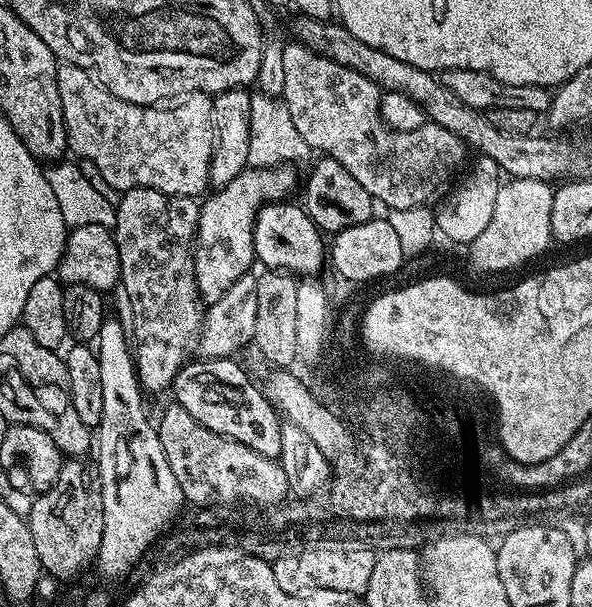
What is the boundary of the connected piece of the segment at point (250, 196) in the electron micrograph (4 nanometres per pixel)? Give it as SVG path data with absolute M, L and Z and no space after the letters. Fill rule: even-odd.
M284 165L278 167L263 167L263 168L246 168L241 174L235 176L233 179L229 181L229 183L223 185L221 188L218 188L214 192L212 192L204 201L200 204L198 223L199 225L196 227L195 238L193 242L193 258L195 261L195 275L196 275L196 285L199 288L199 295L204 302L210 303L212 301L216 301L217 299L221 299L221 295L225 295L225 291L229 291L229 287L233 287L233 283L237 283L237 279L241 279L246 273L252 272L253 266L256 264L255 259L255 248L253 247L253 231L255 230L255 221L256 215L259 214L259 208L264 204L274 204L283 200L286 200L286 197L295 187L297 187L297 181L295 185L295 170L292 166Z

